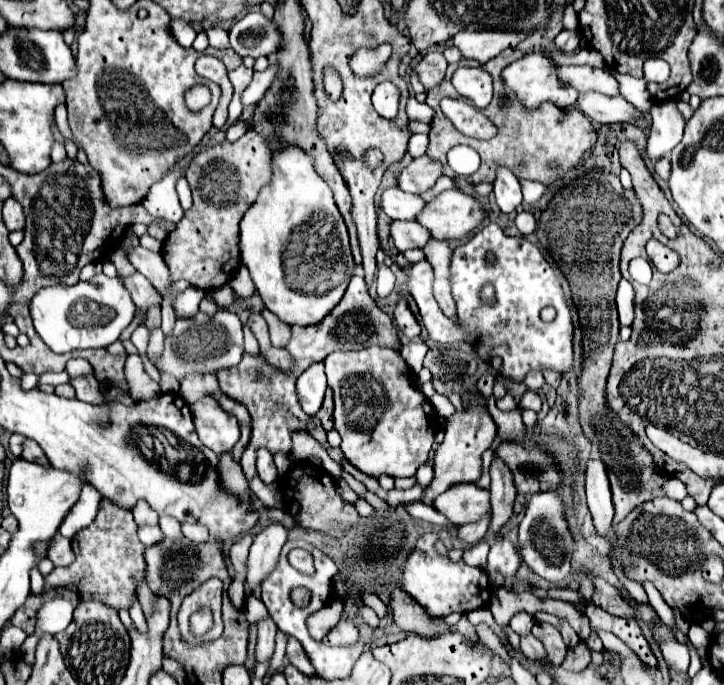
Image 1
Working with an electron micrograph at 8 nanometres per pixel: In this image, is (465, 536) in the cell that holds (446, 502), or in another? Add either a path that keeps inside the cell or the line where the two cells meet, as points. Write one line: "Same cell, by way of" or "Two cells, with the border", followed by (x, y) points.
Two cells, with the border (456, 528), (458, 526), (463, 526), (469, 523), (480, 521), (481, 519), (490, 516)

